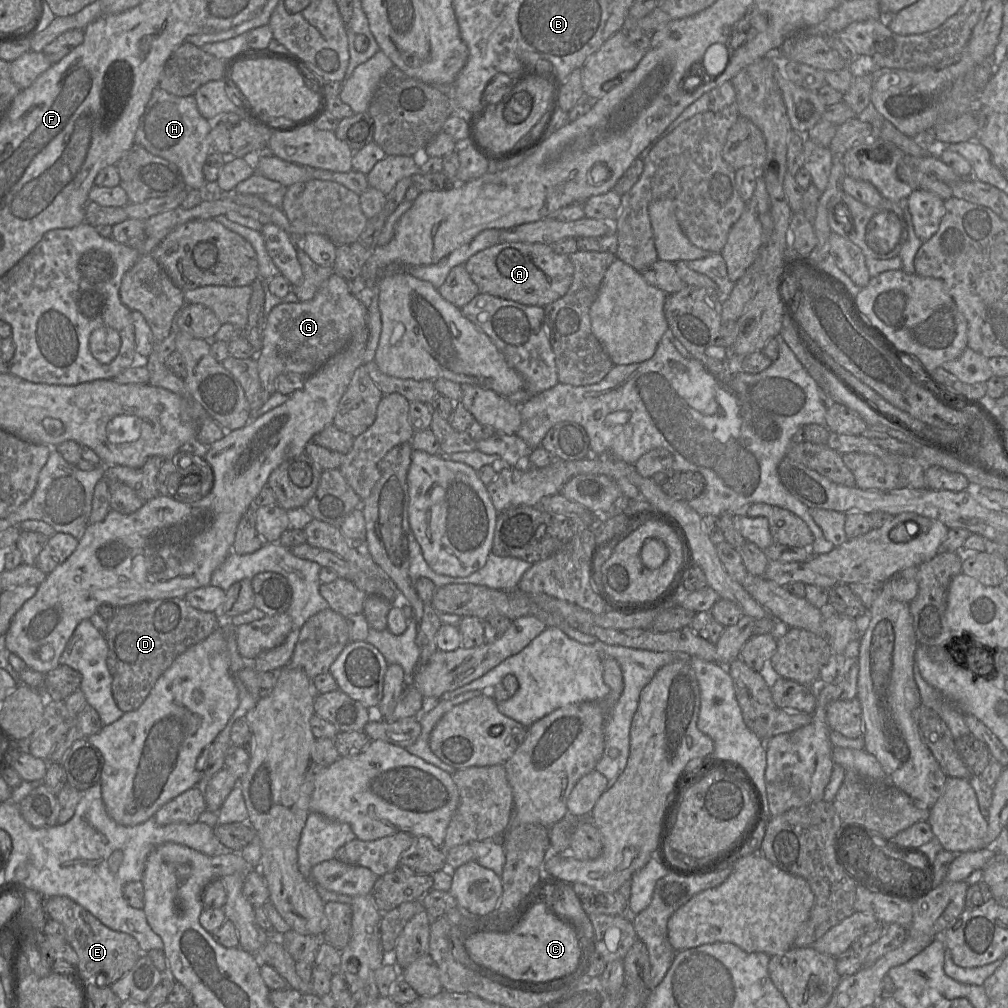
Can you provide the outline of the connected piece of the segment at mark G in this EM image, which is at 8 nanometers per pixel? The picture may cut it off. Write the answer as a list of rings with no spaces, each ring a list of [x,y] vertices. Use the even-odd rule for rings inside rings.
[[[335,273],[311,300],[275,306],[266,318],[262,348],[256,356],[263,388],[272,395],[275,392],[275,379],[282,373],[297,373],[305,378],[311,376],[342,351],[352,336],[366,325],[366,306],[350,293],[347,280]]]

